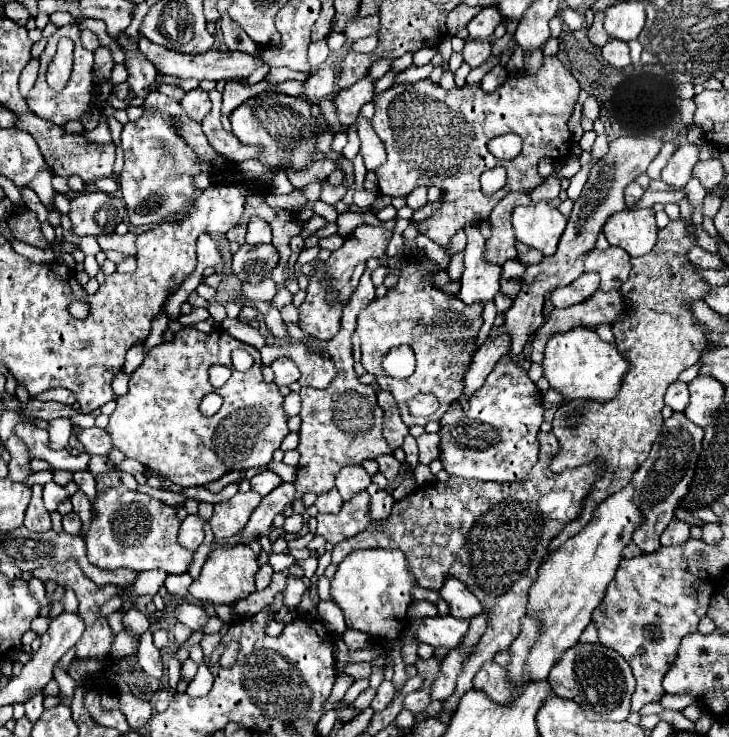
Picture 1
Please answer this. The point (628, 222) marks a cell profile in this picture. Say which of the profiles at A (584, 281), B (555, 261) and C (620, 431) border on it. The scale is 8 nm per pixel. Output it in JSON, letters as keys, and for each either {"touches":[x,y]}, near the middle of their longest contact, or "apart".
{"A":"apart","B":{"touches":[610,216]},"C":{"touches":[650,249]}}

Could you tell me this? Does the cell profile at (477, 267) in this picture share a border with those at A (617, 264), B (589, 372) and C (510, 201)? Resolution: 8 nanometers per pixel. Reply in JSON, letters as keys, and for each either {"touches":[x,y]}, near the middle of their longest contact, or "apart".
{"A":"apart","B":"apart","C":{"touches":[486,259]}}

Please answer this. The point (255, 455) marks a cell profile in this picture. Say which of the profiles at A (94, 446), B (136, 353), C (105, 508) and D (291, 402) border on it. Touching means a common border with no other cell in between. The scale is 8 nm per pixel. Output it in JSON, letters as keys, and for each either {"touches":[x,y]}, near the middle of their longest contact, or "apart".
{"A":{"touches":[110,437]},"B":{"touches":[139,364]},"C":"apart","D":{"touches":[284,409]}}

